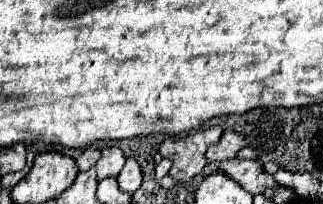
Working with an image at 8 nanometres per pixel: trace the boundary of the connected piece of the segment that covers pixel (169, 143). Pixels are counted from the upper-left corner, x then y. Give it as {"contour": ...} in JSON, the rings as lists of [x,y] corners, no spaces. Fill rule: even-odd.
{"contour":[[[212,126],[208,130],[196,130],[184,138],[166,138],[160,144],[160,154],[174,160],[170,176],[176,182],[190,182],[194,176],[198,176],[206,166],[204,154],[208,146],[218,144],[222,134],[224,130],[220,126]]]}

